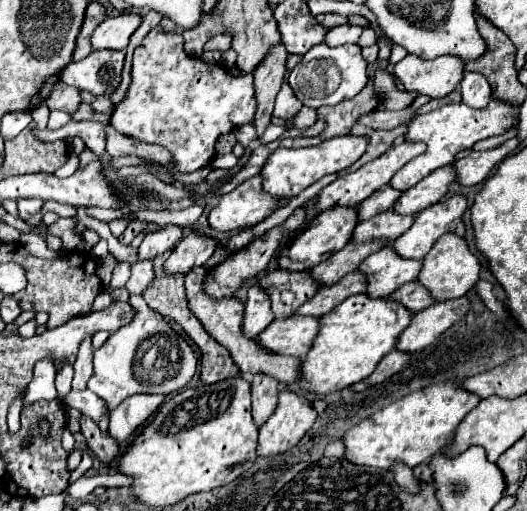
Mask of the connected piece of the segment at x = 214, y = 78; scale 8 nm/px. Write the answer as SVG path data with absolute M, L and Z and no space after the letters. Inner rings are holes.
M162 25L150 29L142 45L134 51L132 85L126 99L114 109L112 125L118 133L144 143L160 143L174 155L176 171L190 173L200 167L210 165L214 159L214 143L220 135L230 133L242 123L254 121L254 79L252 75L230 77L220 65L206 65L198 57L188 57L184 53L182 33L164 31Z

